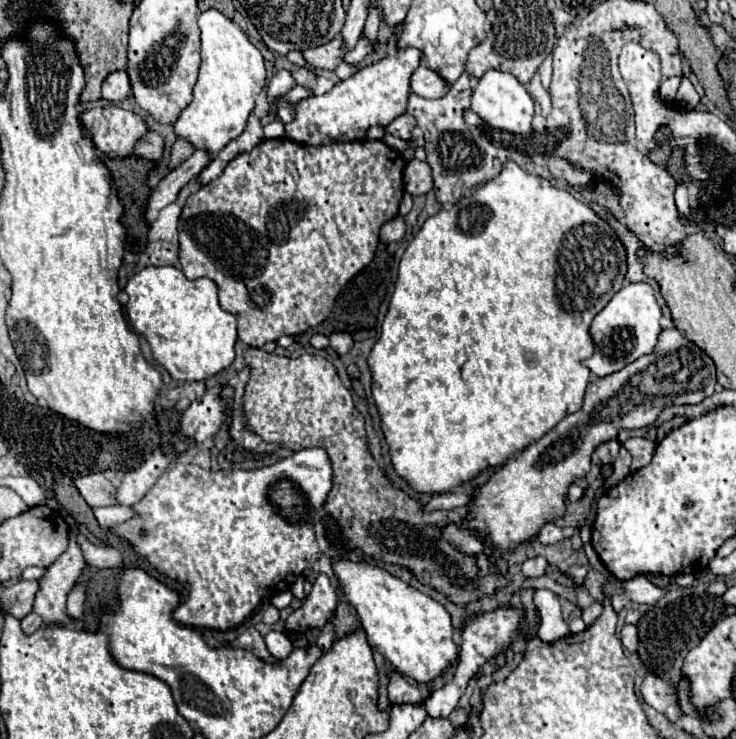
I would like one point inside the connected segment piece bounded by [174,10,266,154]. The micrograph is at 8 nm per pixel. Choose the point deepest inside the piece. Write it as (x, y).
(232, 72)

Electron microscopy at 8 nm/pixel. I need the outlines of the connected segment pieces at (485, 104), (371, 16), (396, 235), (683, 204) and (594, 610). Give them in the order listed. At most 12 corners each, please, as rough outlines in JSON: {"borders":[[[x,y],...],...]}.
{"borders":[[[488,70],[472,92],[484,124],[532,134],[534,102],[508,72]],[[370,6],[366,20],[366,36],[376,40],[380,26],[380,10]],[[394,216],[380,228],[382,242],[398,242],[404,236],[404,222]],[[686,184],[676,188],[676,206],[680,216],[690,212]],[[592,604],[582,612],[586,626],[592,626],[600,614],[602,604]]]}

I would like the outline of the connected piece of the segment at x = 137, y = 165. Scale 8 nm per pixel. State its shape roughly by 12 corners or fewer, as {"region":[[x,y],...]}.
{"region":[[136,156],[102,162],[124,208],[126,248],[146,248],[146,184],[154,162]]}

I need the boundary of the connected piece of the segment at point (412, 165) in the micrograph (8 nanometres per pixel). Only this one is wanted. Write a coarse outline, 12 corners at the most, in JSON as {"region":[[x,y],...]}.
{"region":[[412,158],[404,166],[404,190],[432,190],[430,166]]}

